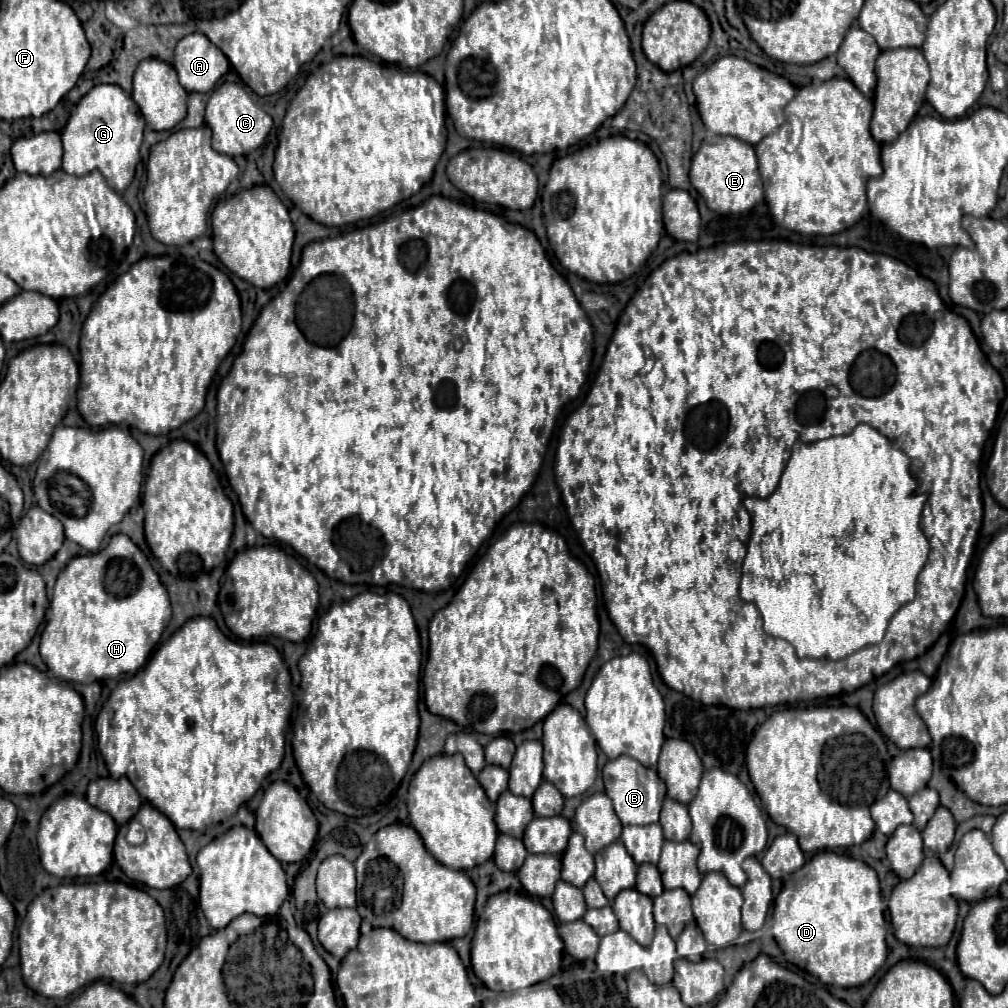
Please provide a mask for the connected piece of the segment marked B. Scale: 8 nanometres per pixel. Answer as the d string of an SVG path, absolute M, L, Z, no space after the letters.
M623 755L623 757L611 759L603 767L603 779L605 779L605 793L611 797L615 815L617 819L621 819L623 825L657 823L665 799L665 785L661 787L661 781L653 769L645 769L639 761Z

